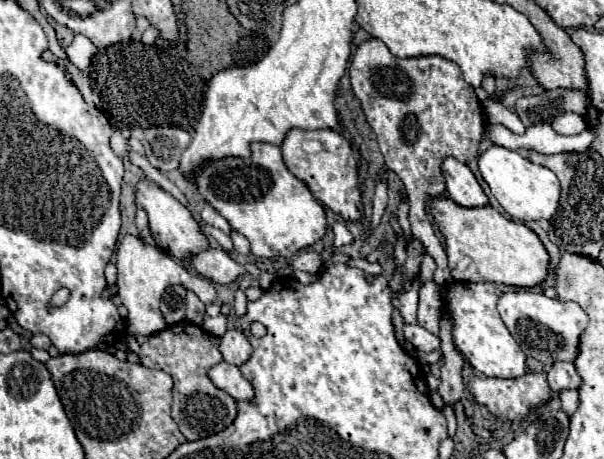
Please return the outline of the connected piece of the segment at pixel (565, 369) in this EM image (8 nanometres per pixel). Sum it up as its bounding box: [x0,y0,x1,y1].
[547,361,579,391]

